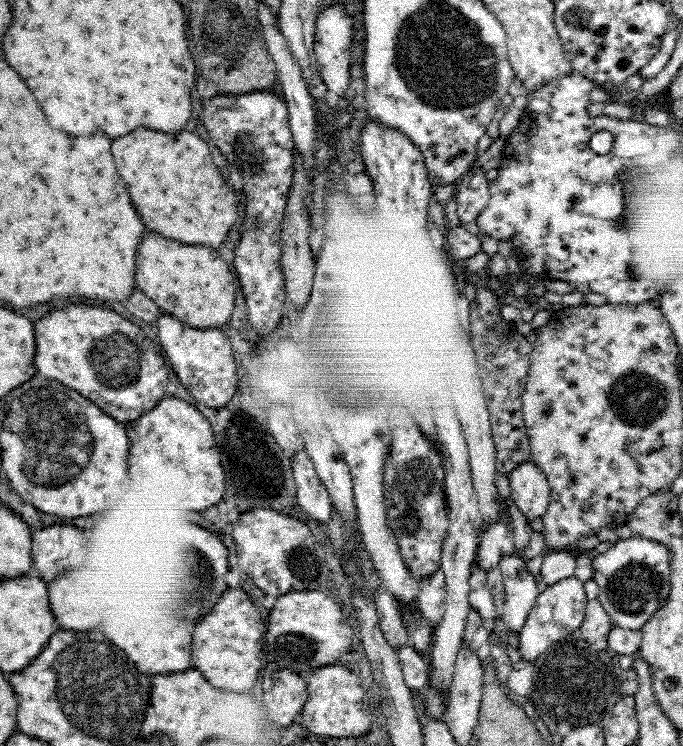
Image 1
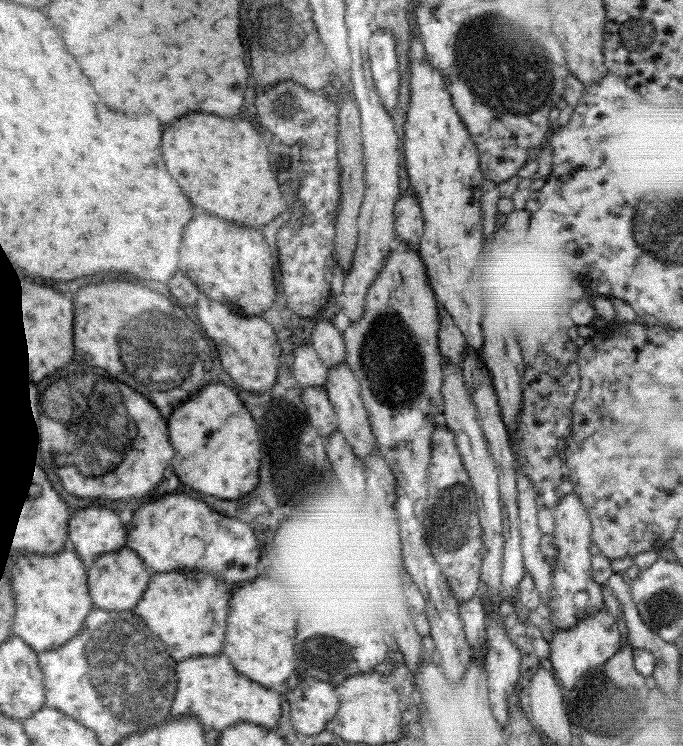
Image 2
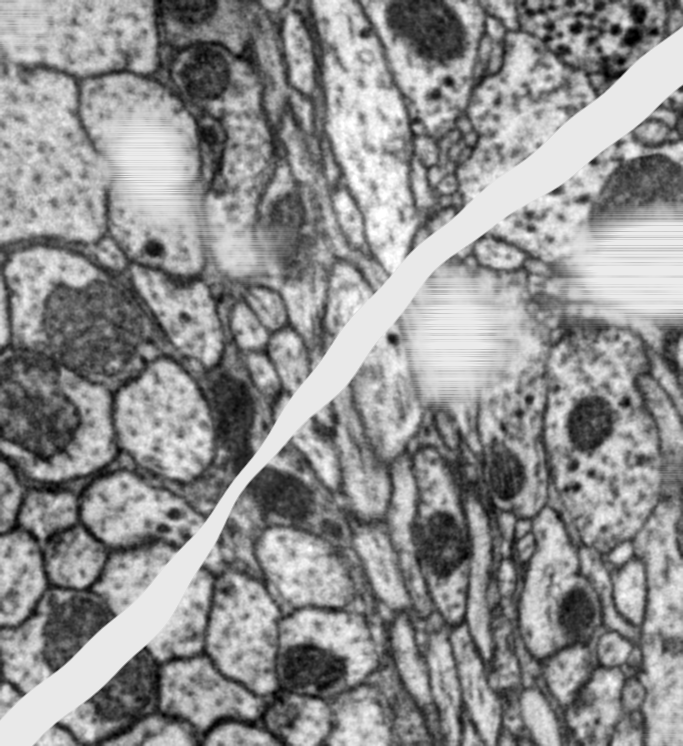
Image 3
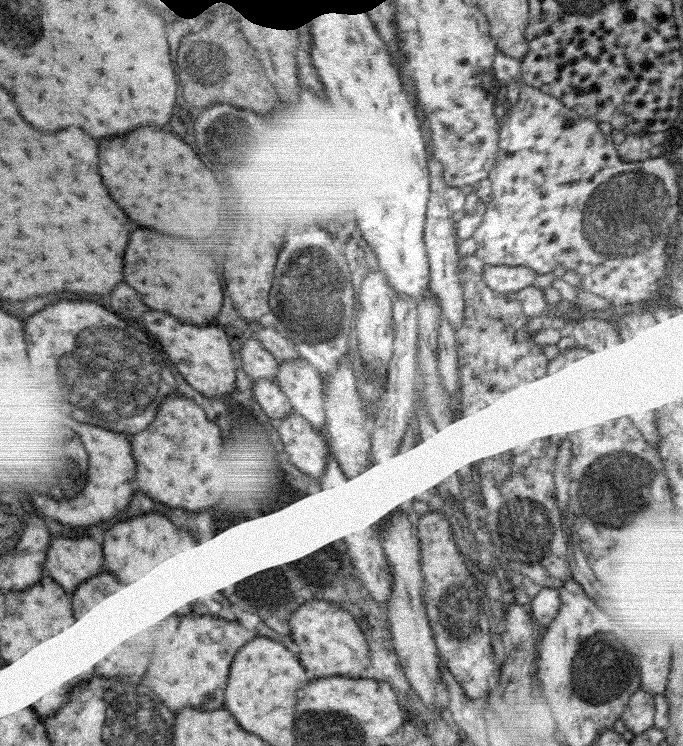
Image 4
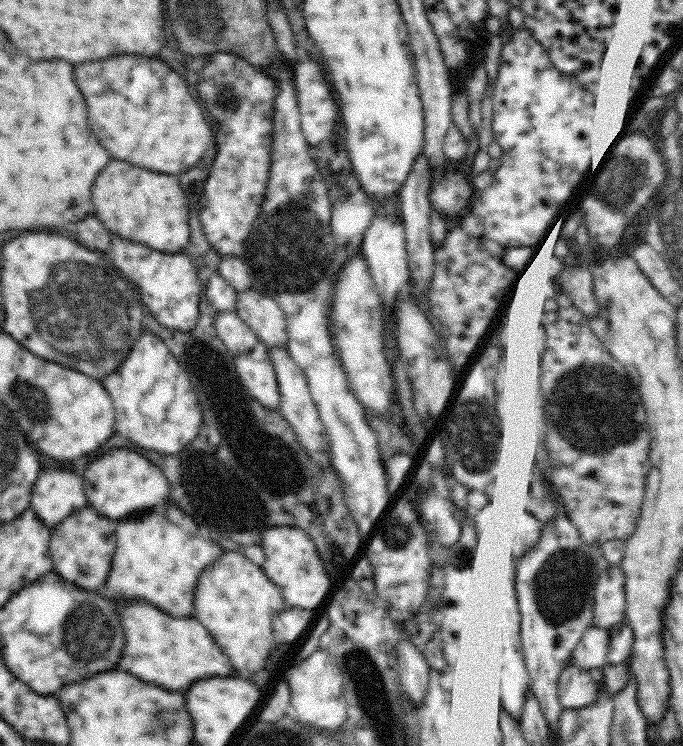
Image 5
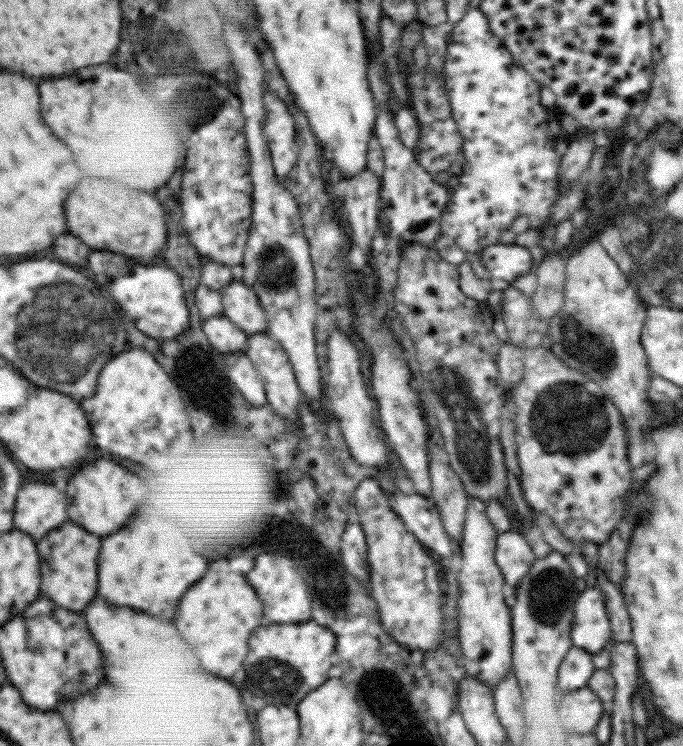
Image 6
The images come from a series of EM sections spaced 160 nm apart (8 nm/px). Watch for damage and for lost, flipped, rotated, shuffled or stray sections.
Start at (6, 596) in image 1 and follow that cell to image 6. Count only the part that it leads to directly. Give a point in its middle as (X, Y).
(0, 578)

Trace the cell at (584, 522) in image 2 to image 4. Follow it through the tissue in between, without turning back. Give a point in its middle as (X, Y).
(588, 665)

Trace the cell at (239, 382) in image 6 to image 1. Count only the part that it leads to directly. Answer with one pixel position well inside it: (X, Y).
(311, 496)

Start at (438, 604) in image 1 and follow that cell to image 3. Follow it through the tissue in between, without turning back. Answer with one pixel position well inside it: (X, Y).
(483, 704)

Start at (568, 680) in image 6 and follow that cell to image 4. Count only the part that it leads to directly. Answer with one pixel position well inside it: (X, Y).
(638, 716)

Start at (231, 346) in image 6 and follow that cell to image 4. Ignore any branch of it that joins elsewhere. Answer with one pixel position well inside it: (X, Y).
(276, 405)

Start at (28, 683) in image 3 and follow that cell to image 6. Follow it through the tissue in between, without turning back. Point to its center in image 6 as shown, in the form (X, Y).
(47, 653)

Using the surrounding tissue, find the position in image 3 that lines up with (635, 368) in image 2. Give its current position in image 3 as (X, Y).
(601, 360)

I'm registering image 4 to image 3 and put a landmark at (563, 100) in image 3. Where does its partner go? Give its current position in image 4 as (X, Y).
(579, 149)

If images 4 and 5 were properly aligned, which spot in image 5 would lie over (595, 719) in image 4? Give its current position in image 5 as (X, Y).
(552, 642)

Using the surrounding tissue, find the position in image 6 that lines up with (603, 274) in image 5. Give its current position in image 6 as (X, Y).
(581, 292)

